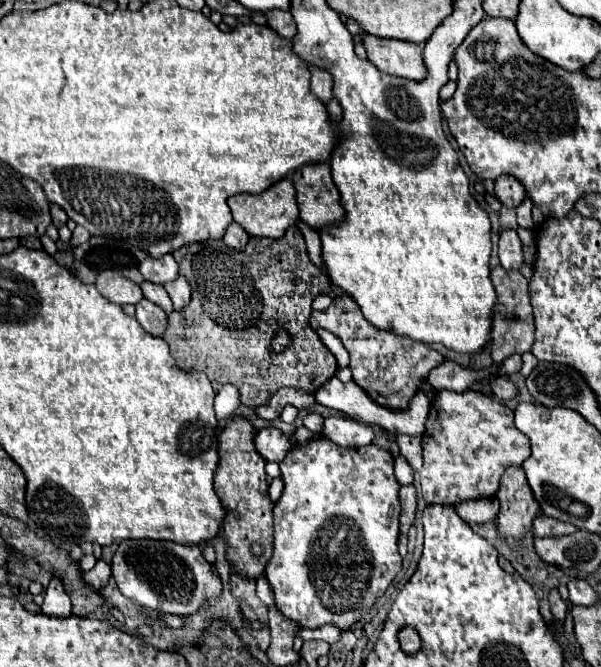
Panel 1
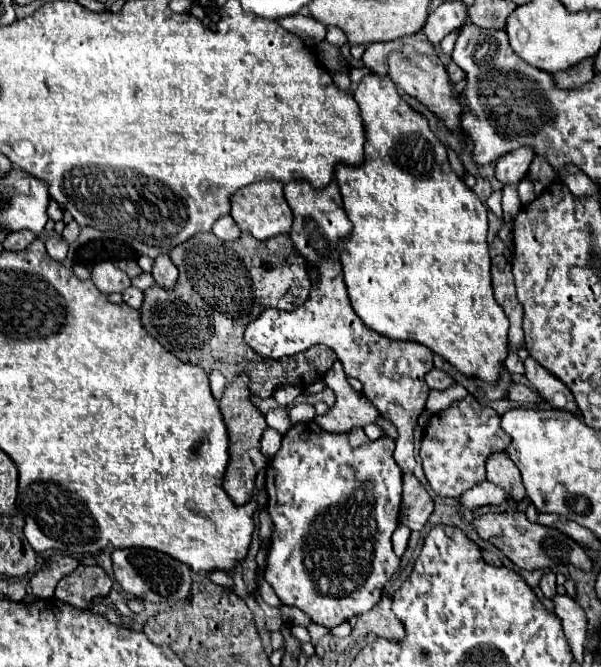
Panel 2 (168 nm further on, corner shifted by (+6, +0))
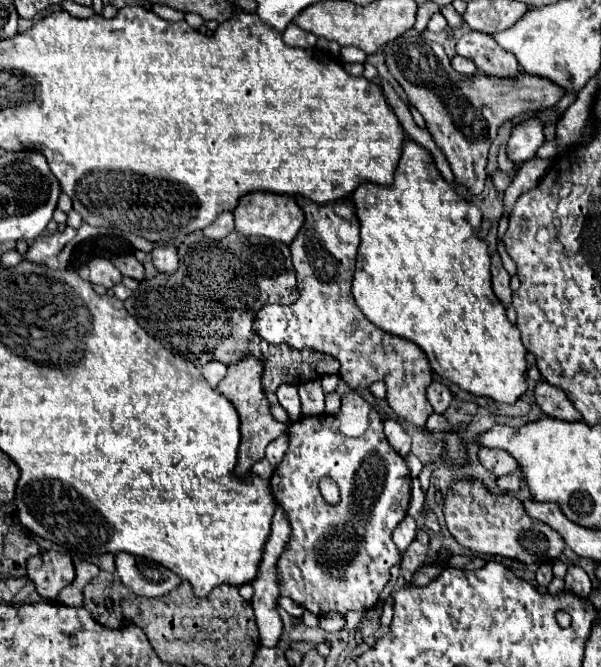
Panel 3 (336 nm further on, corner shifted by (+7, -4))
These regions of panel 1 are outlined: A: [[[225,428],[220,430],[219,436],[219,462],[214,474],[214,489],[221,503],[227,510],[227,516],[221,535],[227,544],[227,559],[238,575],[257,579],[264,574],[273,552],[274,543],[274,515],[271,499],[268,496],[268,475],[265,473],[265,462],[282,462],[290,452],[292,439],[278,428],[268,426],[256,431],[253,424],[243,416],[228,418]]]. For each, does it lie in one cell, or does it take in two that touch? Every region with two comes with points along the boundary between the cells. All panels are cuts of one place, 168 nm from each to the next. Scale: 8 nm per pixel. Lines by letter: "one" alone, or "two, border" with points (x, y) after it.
A: two, border (256, 431), (253, 438), (254, 445), (258, 453), (266, 460)

